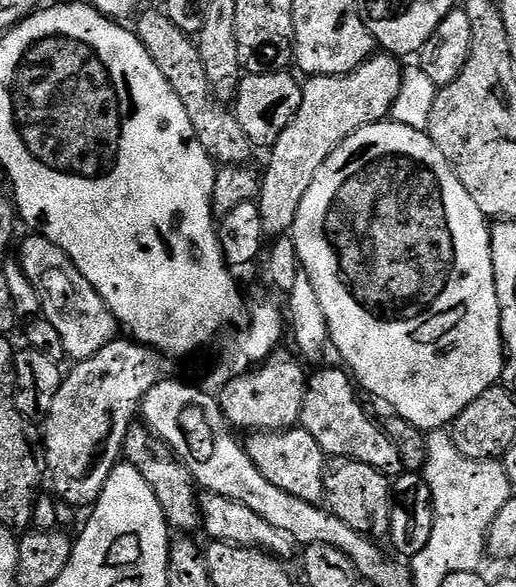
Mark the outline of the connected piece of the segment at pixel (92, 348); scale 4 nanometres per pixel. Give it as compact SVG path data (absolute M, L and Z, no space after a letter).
M39 236L28 237L32 238L21 244L19 257L32 258L30 274L40 291L42 317L54 324L54 328L58 328L58 336L62 336L62 344L66 344L68 358L89 358L102 352L106 344L117 341L118 323L115 316L102 300L102 296L98 296L90 280L86 280L86 276L78 272L70 256L66 256L66 252L62 252L62 248L58 248L50 240Z

